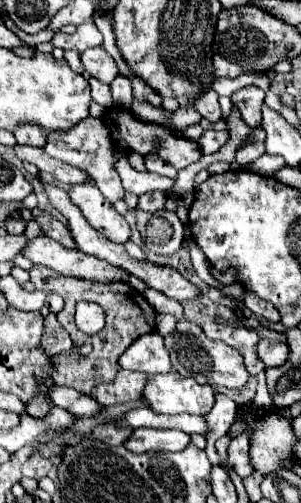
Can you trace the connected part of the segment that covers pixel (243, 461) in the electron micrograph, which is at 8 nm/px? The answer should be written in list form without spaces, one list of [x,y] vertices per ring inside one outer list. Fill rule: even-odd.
[[[246,428],[240,436],[236,436],[228,446],[228,464],[240,478],[248,478],[254,472],[250,468],[250,456],[248,456],[248,434],[250,428]]]

